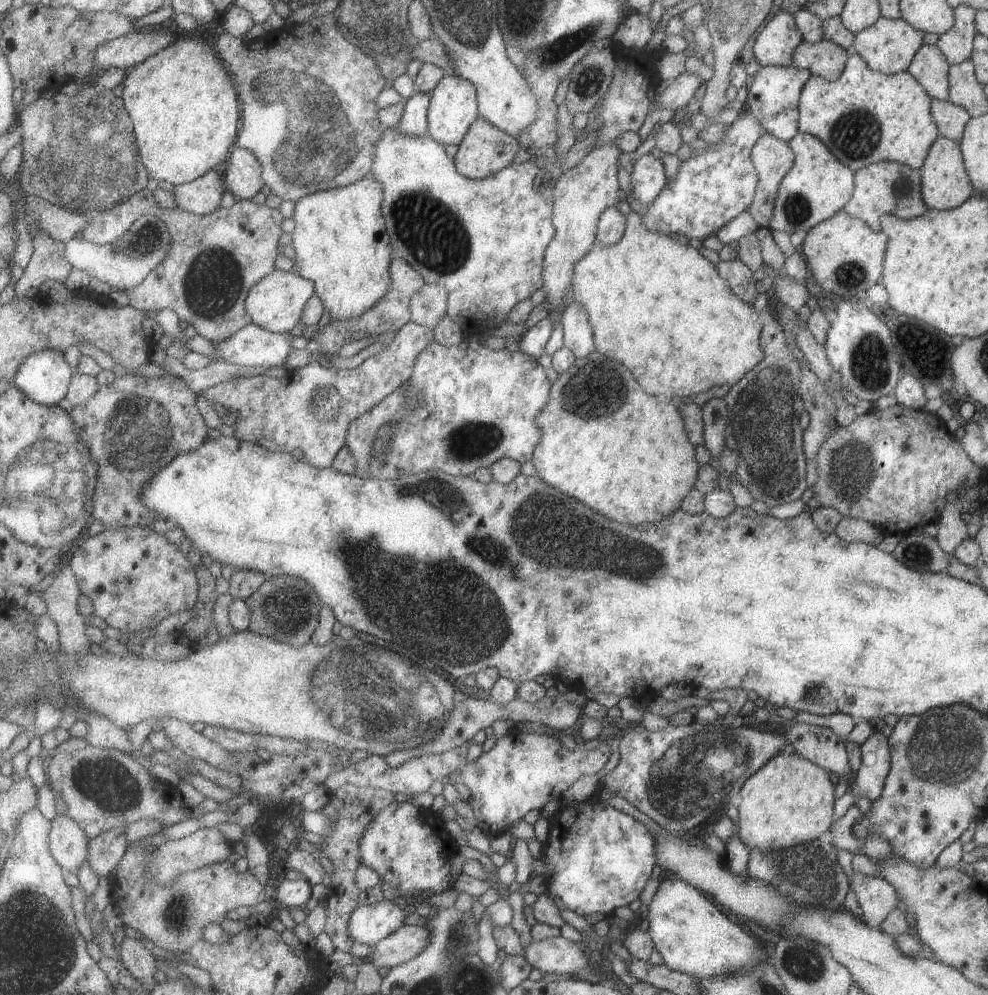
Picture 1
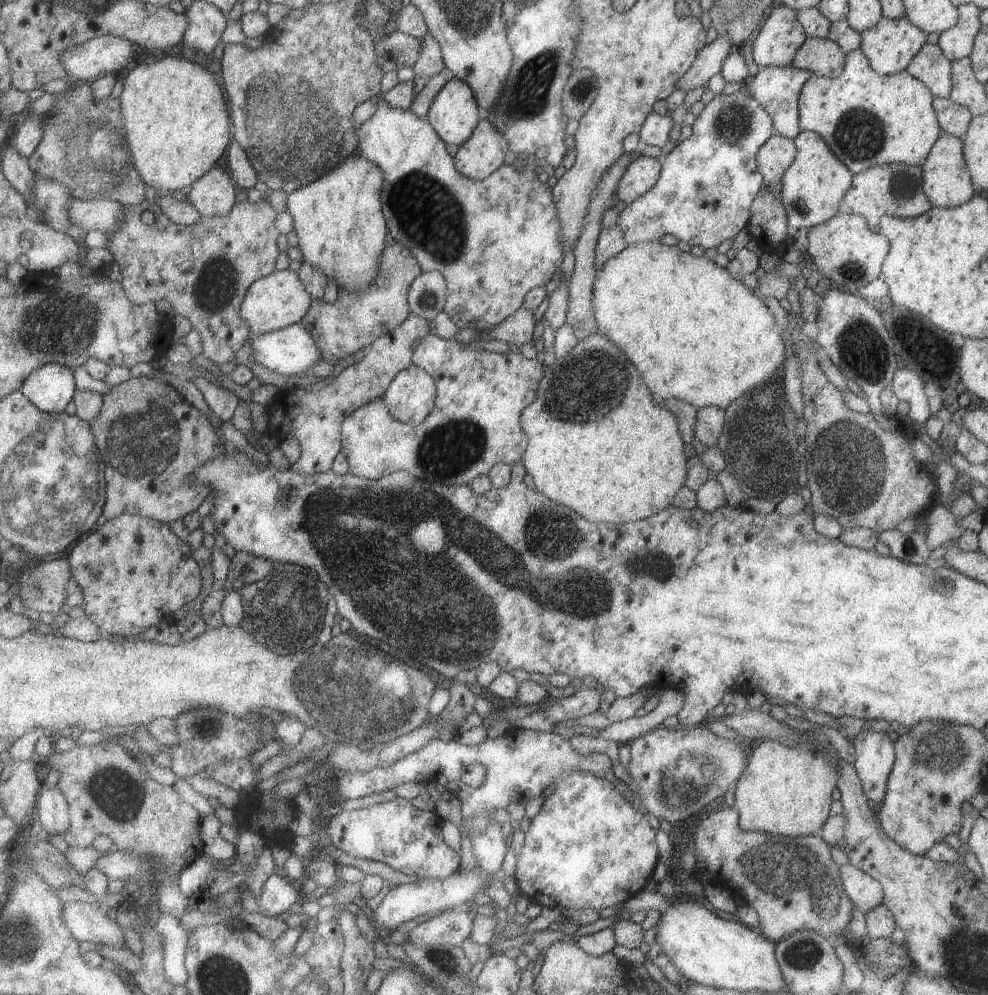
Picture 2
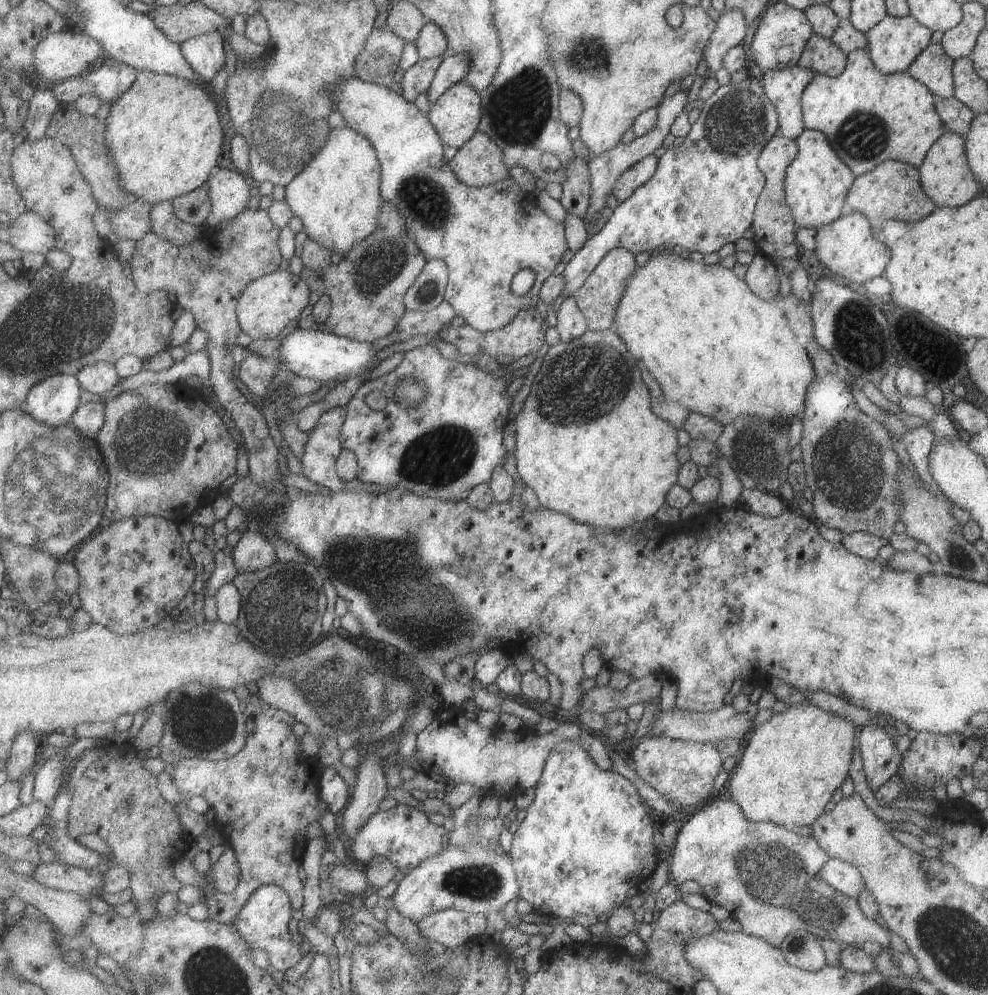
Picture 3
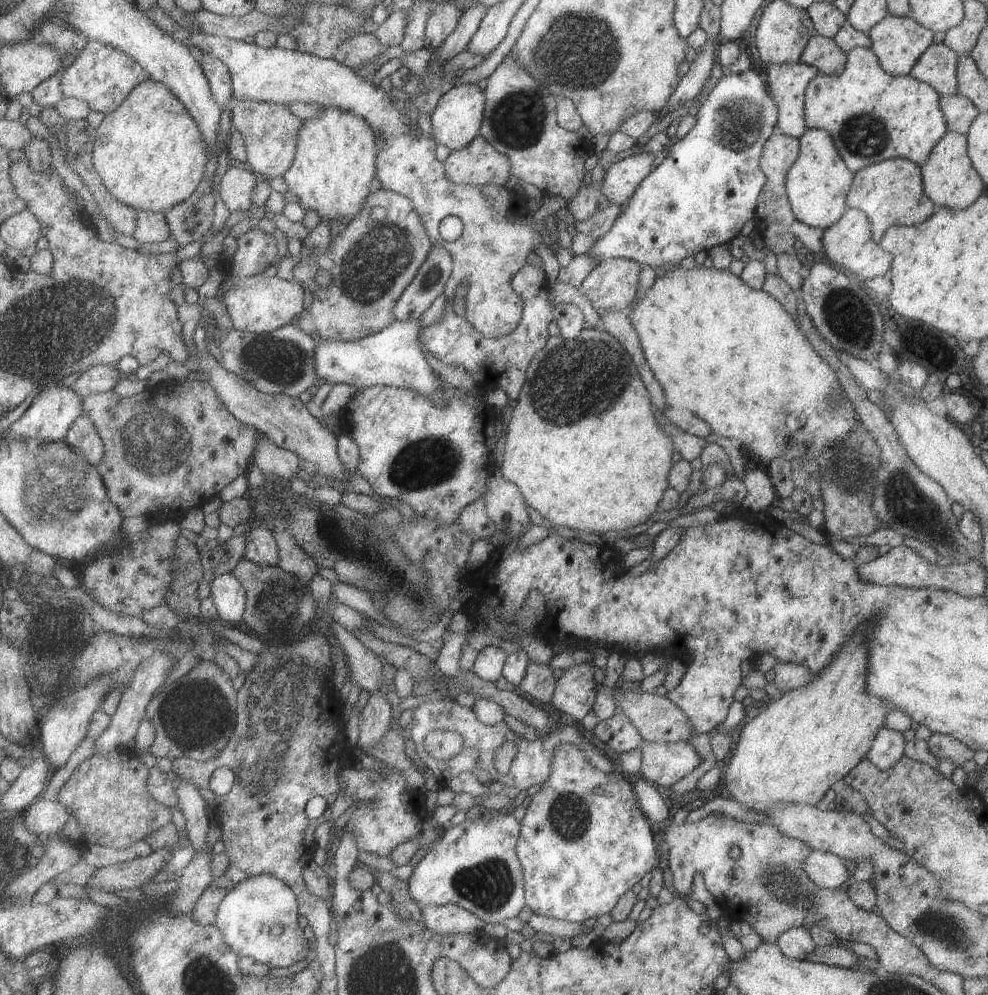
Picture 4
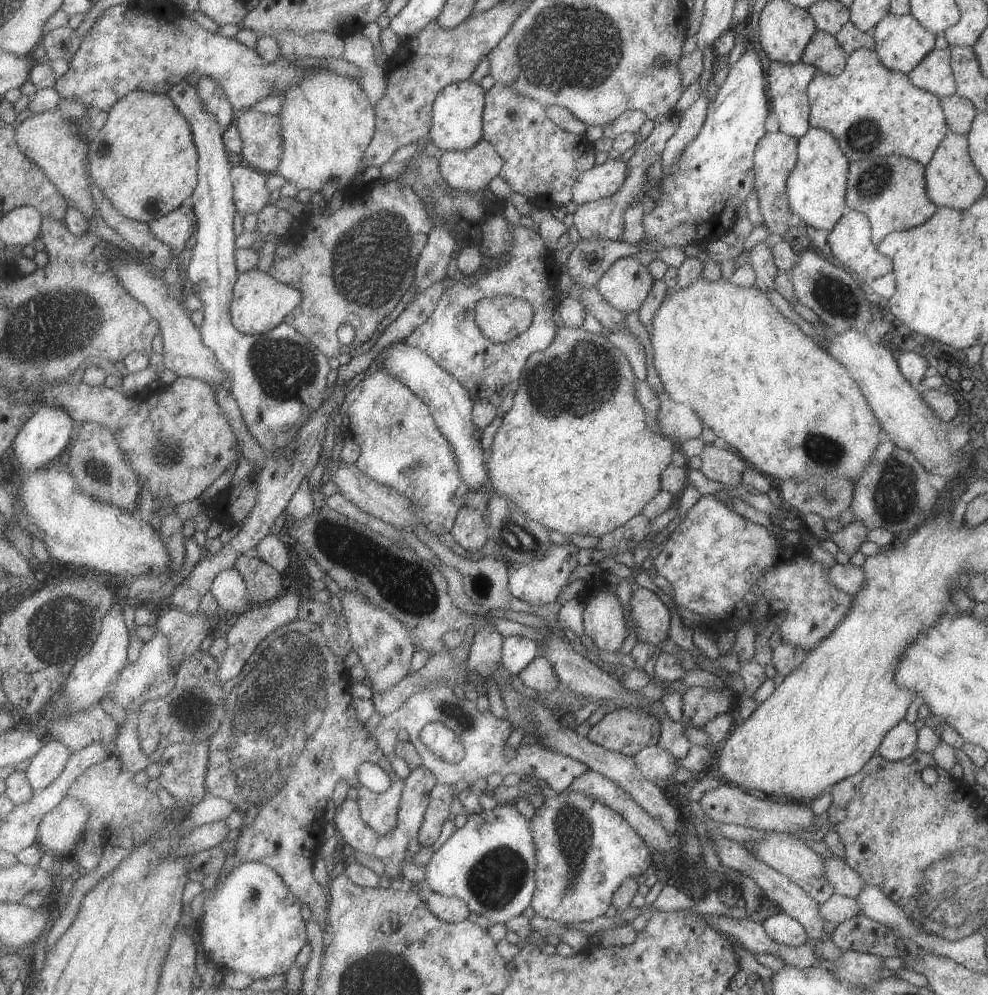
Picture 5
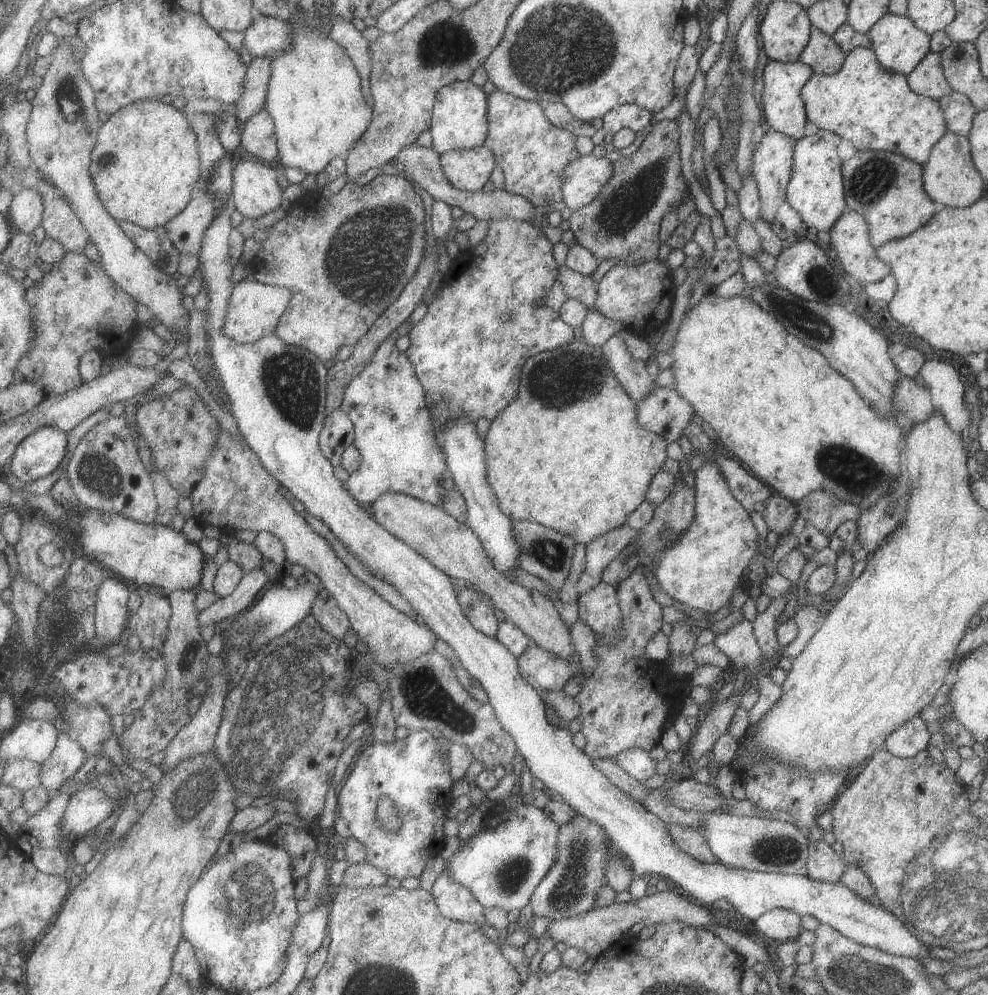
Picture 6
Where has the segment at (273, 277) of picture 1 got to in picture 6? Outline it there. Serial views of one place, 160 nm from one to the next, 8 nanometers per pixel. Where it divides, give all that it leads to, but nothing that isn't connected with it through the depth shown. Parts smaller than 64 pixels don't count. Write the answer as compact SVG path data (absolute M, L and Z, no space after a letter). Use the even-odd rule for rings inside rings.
M254 277L245 278L234 286L230 298L230 311L226 320L226 333L234 338L234 341L244 345L254 343L263 337L268 337L276 332L280 318L290 307L293 293L290 288L271 285Z

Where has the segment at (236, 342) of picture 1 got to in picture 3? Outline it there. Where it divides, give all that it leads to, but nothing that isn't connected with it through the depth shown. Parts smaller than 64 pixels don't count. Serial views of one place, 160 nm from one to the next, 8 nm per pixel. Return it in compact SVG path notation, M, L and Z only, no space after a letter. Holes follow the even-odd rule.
M297 325L286 337L282 338L280 346L276 350L276 356L280 359L282 366L287 370L295 373L300 377L307 377L311 380L316 380L318 383L329 382L329 380L337 380L337 378L350 379L351 377L361 376L366 372L370 372L375 367L370 367L373 364L373 356L375 356L375 348L371 343L362 343L341 337L330 333L329 331L320 331L314 328L306 329Z

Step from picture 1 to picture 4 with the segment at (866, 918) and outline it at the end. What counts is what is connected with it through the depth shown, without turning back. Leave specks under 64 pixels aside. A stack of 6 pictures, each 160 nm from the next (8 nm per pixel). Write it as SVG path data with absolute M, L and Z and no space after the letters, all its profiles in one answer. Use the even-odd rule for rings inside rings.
M812 850L805 859L805 874L822 889L846 887L848 868L840 856Z

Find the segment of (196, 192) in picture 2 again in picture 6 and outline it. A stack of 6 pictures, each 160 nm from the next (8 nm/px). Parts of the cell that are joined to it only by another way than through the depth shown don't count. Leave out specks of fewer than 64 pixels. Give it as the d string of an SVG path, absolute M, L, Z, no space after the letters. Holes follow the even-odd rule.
M247 160L234 169L234 201L238 211L256 219L281 206L283 190L279 186L279 172L265 162Z

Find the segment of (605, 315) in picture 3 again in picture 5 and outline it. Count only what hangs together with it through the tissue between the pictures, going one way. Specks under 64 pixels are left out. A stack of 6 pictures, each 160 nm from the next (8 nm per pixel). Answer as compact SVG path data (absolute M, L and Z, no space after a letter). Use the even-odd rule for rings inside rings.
M638 256L618 258L597 279L594 287L615 309L623 314L638 310L654 280Z

